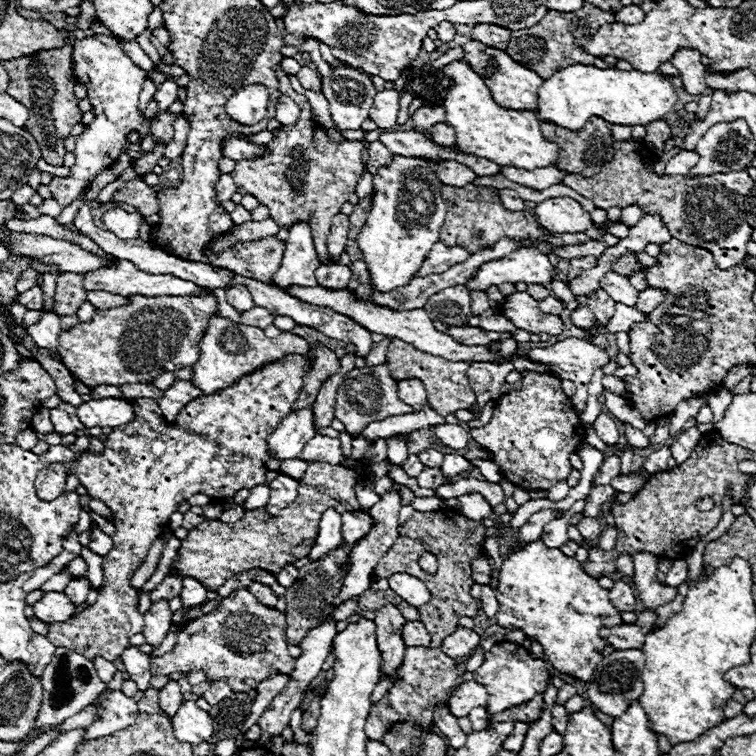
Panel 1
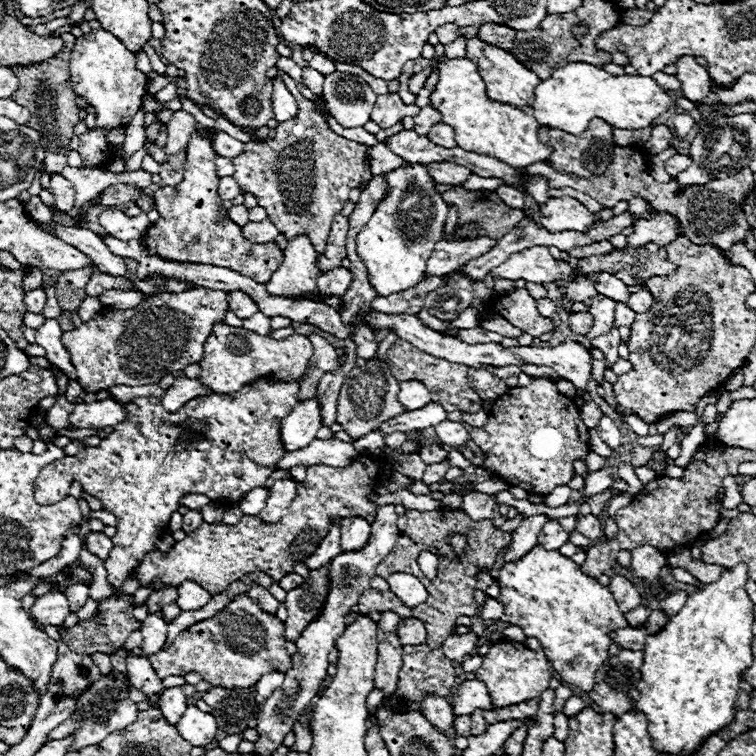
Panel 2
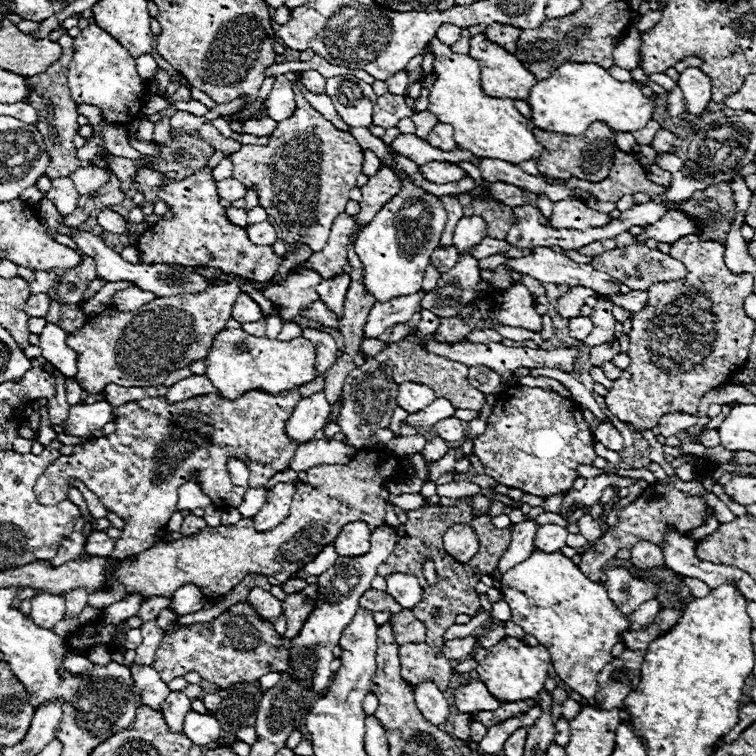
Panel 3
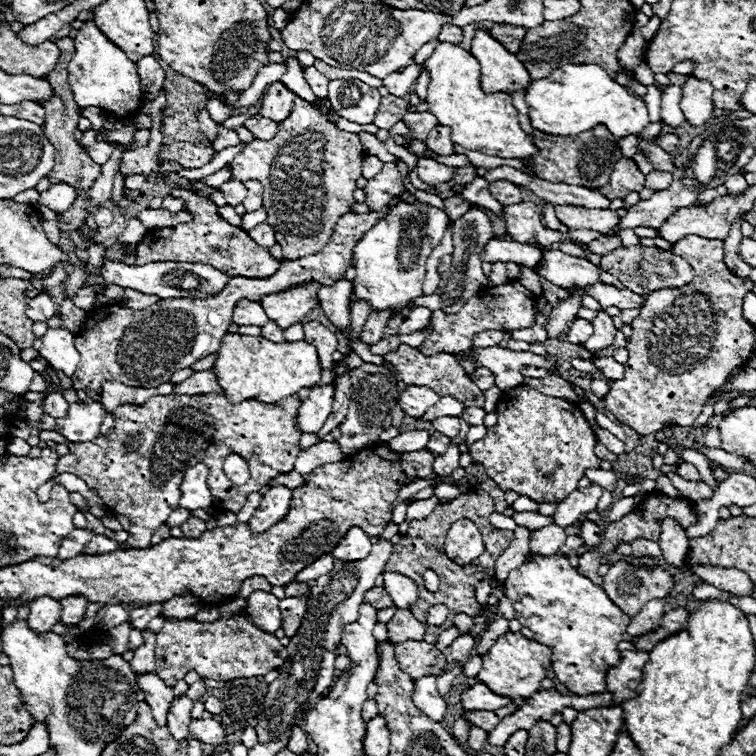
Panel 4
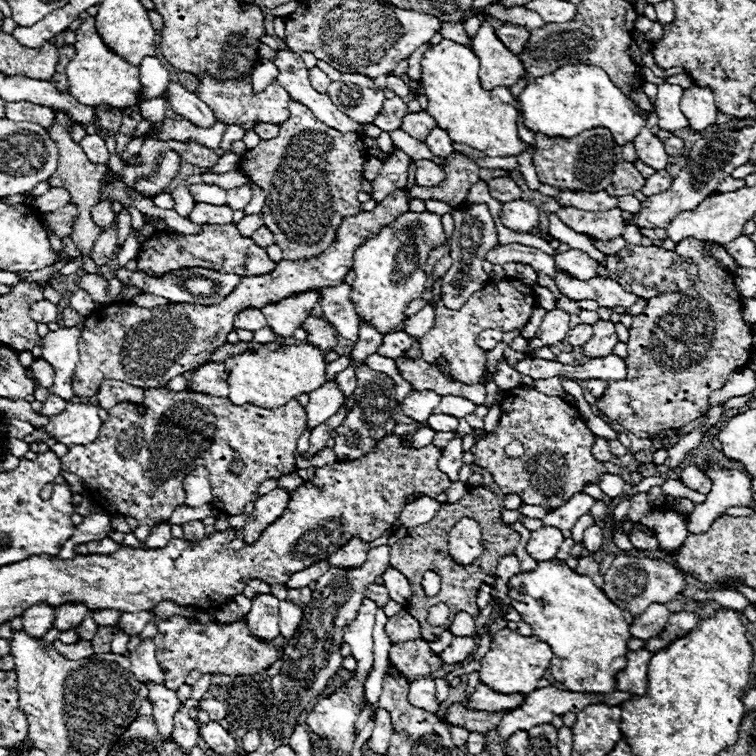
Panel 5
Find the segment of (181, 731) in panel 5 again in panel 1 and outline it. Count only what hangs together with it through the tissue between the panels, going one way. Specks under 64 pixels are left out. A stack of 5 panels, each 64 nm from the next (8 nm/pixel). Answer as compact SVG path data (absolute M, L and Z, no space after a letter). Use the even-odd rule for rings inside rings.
M170 682L170 684L166 684L164 688L160 688L158 696L160 696L160 708L162 708L162 712L164 712L168 718L174 718L176 712L180 710L182 702L184 702L178 682Z

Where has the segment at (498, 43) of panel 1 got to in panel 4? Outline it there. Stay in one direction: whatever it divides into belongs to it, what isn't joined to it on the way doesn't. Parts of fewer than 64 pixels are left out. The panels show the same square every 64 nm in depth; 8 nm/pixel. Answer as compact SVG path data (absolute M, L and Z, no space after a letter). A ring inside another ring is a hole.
M494 24L494 28L490 28L490 34L502 42L502 46L506 46L506 50L510 50L512 54L518 54L522 40L526 36L526 30L520 26L510 26L510 24Z

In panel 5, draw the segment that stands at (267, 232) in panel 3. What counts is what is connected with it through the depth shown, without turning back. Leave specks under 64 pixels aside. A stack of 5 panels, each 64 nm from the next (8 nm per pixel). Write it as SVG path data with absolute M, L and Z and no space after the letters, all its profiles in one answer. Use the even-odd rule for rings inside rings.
M260 226L260 228L254 232L252 238L254 238L254 244L258 244L258 246L262 246L262 248L268 248L268 246L274 244L272 234L270 234L270 230L266 230L266 226Z

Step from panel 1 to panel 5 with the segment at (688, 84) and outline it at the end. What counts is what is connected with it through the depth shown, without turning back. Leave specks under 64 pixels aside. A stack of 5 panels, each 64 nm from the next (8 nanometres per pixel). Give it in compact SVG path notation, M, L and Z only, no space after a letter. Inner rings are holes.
M692 86L692 88L684 90L680 108L690 122L690 128L694 128L698 132L716 124L718 108L716 108L714 94L712 94L710 88Z

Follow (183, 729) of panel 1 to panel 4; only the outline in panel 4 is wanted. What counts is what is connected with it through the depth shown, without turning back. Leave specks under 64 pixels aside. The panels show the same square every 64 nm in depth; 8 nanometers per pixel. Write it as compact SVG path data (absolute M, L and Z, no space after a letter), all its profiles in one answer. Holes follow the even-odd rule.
M194 718L192 720L192 734L194 734L196 740L200 740L204 744L212 744L212 746L228 744L226 742L226 732L224 732L222 724L216 722L214 718L210 718L210 720Z

